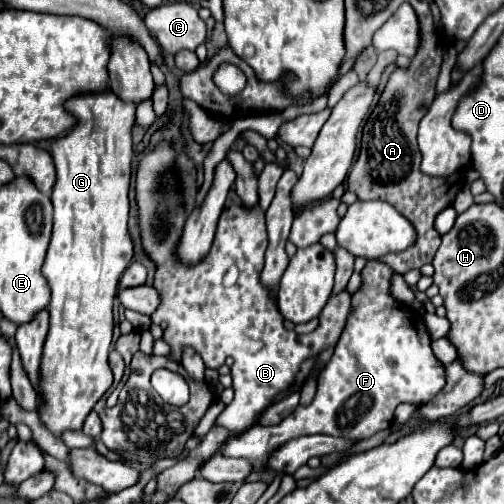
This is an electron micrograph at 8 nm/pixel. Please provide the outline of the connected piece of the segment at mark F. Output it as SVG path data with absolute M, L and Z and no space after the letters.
M366 262L362 284L352 296L352 308L334 354L318 376L316 396L310 406L298 406L276 426L252 426L240 436L232 436L220 448L226 458L248 458L256 470L268 468L272 450L280 444L308 436L330 434L344 438L370 438L392 424L394 408L402 402L430 402L446 382L446 366L432 352L432 338L422 314L396 300L390 292L396 272L384 262Z

